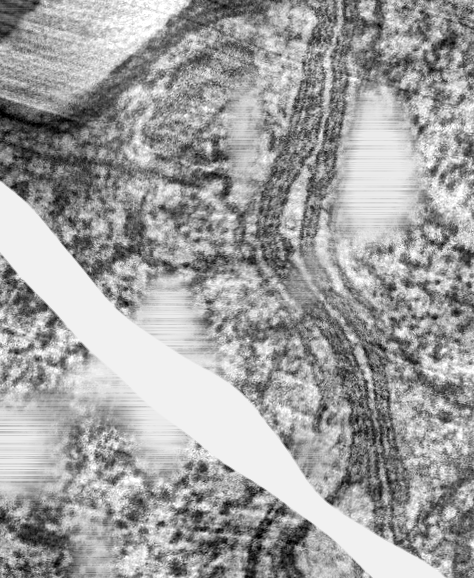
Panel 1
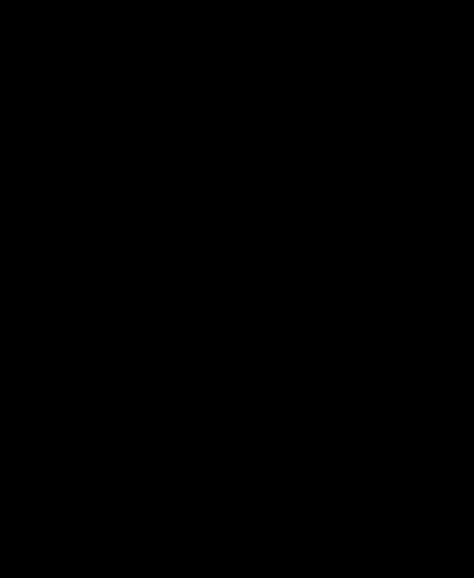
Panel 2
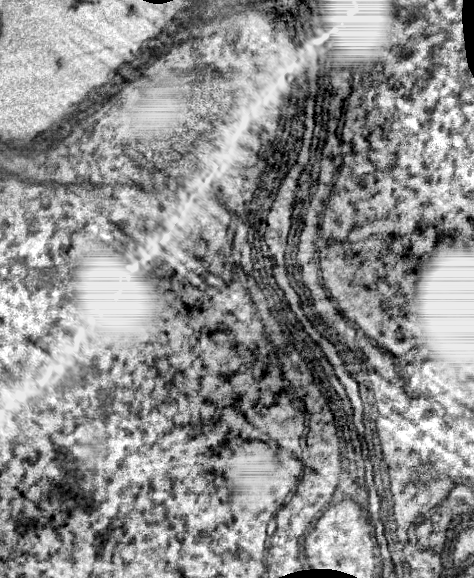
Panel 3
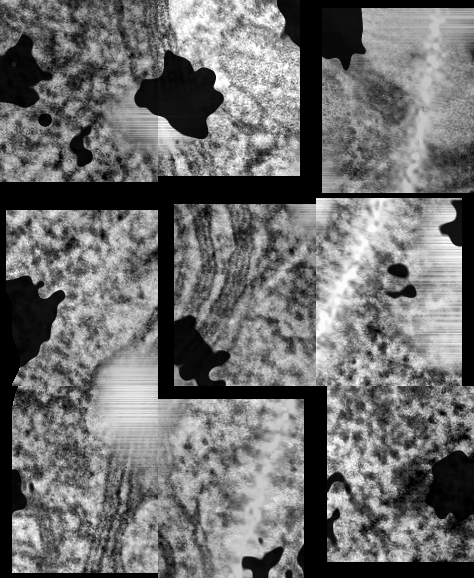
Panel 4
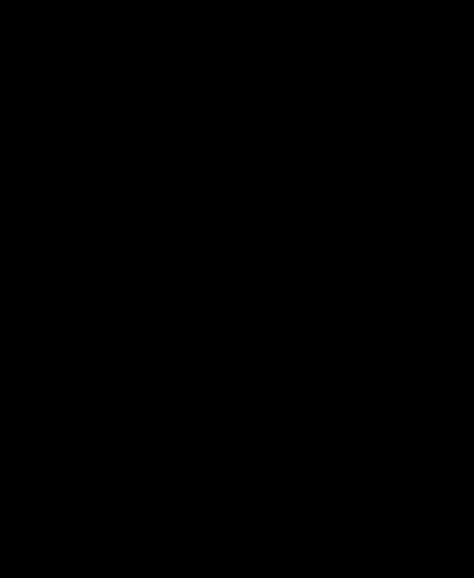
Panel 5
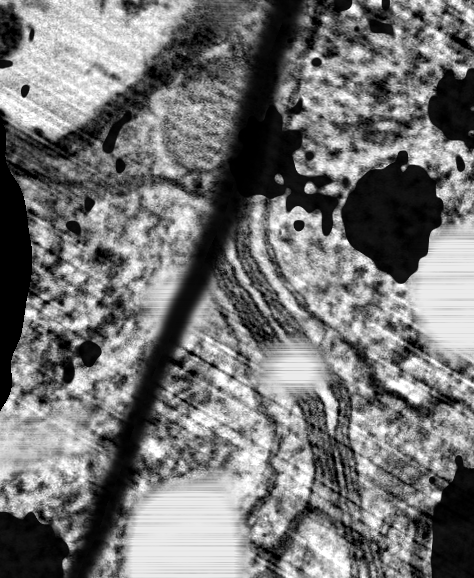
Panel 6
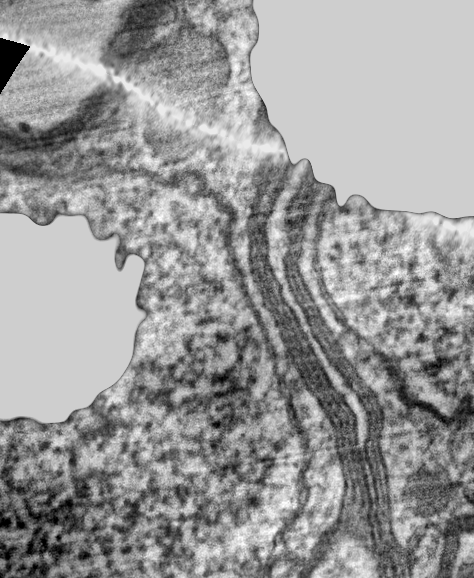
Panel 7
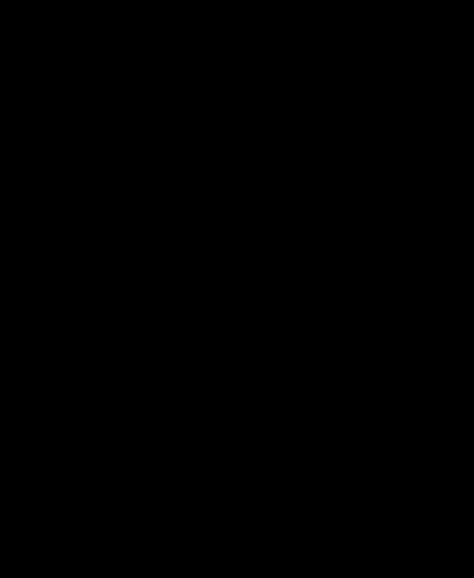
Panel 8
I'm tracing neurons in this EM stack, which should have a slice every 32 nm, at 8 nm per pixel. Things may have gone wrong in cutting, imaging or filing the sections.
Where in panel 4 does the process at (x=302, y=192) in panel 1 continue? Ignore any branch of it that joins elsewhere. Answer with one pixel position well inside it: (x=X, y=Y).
(x=220, y=231)

